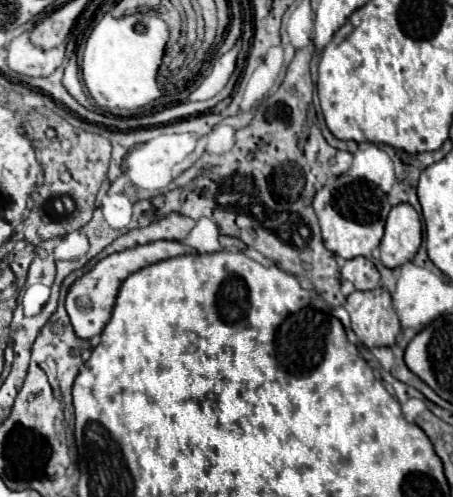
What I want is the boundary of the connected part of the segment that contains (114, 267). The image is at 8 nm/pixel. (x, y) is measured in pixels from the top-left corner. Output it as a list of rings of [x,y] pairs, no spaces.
[[[156,241],[156,243],[148,243],[148,245],[140,245],[140,247],[132,247],[132,249],[126,249],[126,251],[120,251],[120,253],[112,253],[106,259],[98,261],[92,271],[84,273],[82,277],[78,277],[72,283],[72,287],[70,287],[68,295],[66,295],[66,311],[68,311],[68,317],[72,321],[76,337],[90,341],[92,337],[102,333],[104,325],[110,321],[118,289],[120,289],[122,281],[128,275],[140,271],[146,265],[152,265],[152,263],[158,263],[158,261],[164,261],[164,259],[170,259],[170,257],[186,255],[186,253],[196,253],[196,251],[194,249],[186,249],[178,241]]]

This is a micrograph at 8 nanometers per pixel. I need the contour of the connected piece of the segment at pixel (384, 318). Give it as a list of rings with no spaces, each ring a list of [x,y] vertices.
[[[386,289],[354,291],[348,295],[344,309],[350,313],[352,331],[368,349],[390,347],[400,333],[400,321],[392,307],[392,297]]]

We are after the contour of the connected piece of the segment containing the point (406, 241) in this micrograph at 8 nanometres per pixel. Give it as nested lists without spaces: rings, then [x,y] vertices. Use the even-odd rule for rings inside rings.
[[[400,203],[392,207],[386,219],[386,231],[378,249],[378,259],[386,269],[398,269],[410,263],[422,241],[422,225],[418,213]]]

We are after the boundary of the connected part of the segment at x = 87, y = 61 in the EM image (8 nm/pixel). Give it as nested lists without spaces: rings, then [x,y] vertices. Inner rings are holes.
[[[106,13],[90,33],[82,59],[82,77],[94,101],[104,109],[138,109],[162,97],[156,73],[168,35],[168,23],[160,17],[136,13],[114,19],[112,13]]]

